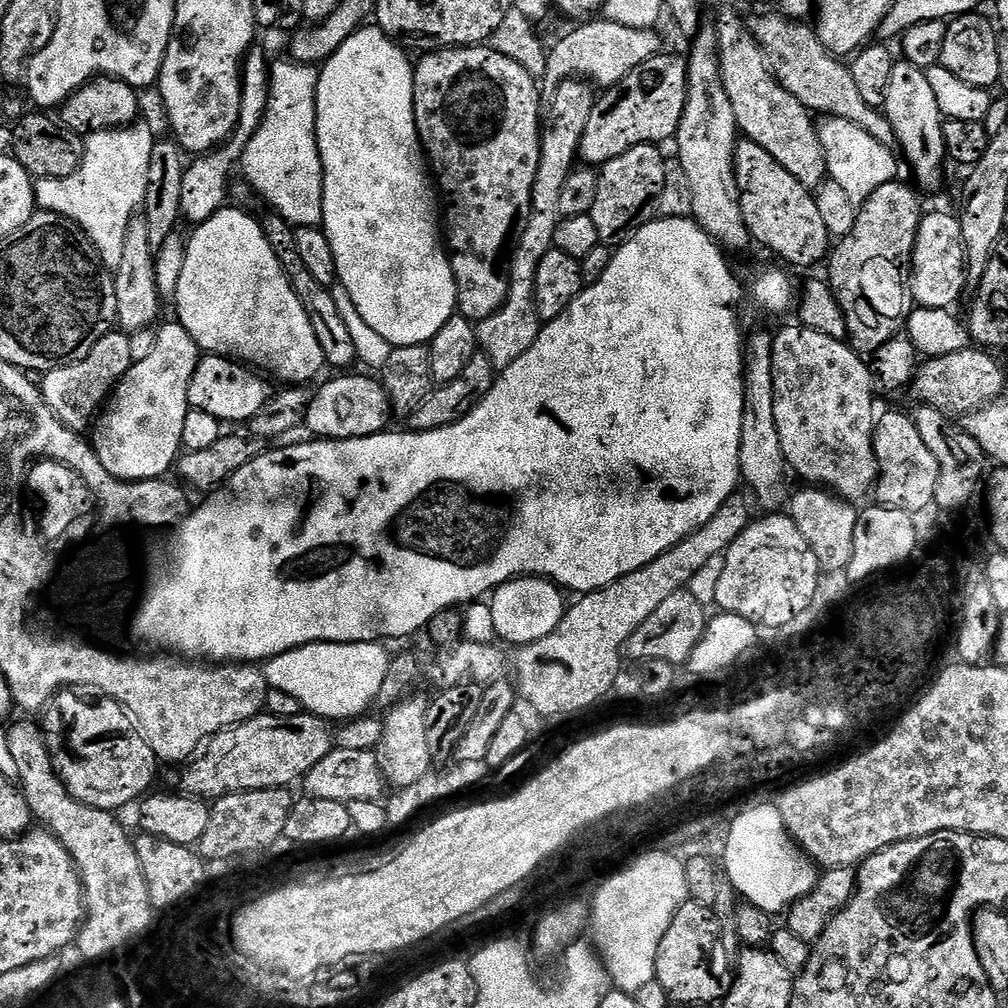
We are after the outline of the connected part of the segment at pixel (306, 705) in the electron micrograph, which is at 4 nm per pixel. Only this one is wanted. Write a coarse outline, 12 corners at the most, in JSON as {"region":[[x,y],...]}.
{"region":[[383,643],[307,644],[263,665],[269,688],[329,722],[379,697]]}

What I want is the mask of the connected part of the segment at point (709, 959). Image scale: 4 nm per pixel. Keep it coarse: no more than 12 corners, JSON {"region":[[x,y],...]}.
{"region":[[689,898],[656,955],[676,1004],[723,1001],[734,979],[711,907]]}

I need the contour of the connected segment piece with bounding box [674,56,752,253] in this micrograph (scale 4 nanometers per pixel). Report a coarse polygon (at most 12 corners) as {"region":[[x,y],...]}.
{"region":[[691,57],[674,137],[691,217],[725,251],[751,246],[733,166],[740,131],[719,63]]}

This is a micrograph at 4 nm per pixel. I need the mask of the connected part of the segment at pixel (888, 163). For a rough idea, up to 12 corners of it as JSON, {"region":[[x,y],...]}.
{"region":[[823,121],[828,176],[854,205],[896,172],[862,126]]}

